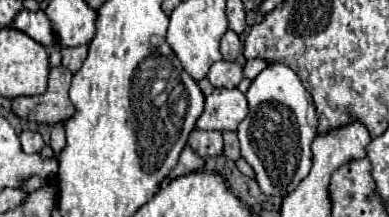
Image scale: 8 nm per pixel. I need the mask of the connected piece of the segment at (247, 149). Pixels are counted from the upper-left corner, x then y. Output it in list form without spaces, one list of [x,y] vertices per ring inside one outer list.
[[[271,63],[267,65],[249,85],[245,91],[249,113],[237,127],[237,137],[241,145],[241,157],[247,159],[247,163],[257,173],[257,183],[265,195],[287,195],[293,191],[301,179],[311,169],[311,141],[317,135],[317,113],[315,103],[309,95],[309,91],[303,87],[301,79],[283,63]]]

